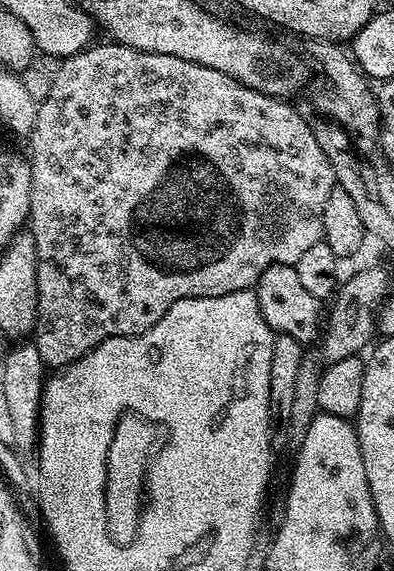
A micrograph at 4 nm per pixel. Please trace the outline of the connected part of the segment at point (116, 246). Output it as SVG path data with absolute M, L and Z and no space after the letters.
M110 40L104 41L104 43L104 46L92 44L86 50L77 52L73 56L60 61L55 74L51 76L51 87L45 91L38 103L35 111L35 123L29 135L29 141L31 141L31 154L29 153L31 164L29 233L35 237L35 243L37 244L37 292L39 293L33 341L37 352L41 352L44 367L47 368L62 368L73 364L81 356L85 356L90 350L97 348L97 344L101 344L110 338L133 336L153 328L153 324L157 324L157 320L161 320L161 316L165 316L165 312L169 312L169 308L173 308L173 304L177 304L182 298L220 298L238 290L250 290L258 282L261 272L265 272L265 268L277 264L294 266L297 260L301 260L301 255L306 250L313 248L313 244L322 242L321 215L325 213L325 200L329 197L329 192L333 192L333 188L337 184L329 156L325 156L325 152L321 152L321 144L317 140L317 136L311 131L310 121L306 117L303 119L291 107L292 103L290 101L274 98L272 94L262 94L237 80L233 80L233 76L225 76L225 72L217 72L217 68L205 68L205 64L193 64L189 60L181 60L181 56L141 52L137 48L120 46L118 42Z

